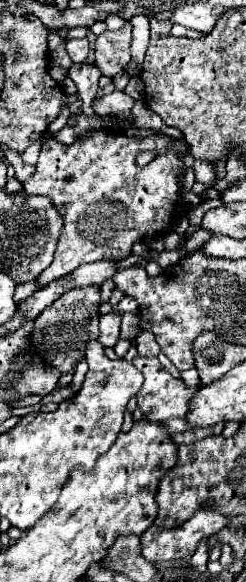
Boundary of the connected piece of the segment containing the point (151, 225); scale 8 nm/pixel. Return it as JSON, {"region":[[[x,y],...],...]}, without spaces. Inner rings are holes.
{"region":[[[95,129],[77,137],[71,145],[55,139],[43,143],[37,169],[23,181],[23,189],[47,197],[59,209],[63,233],[59,235],[55,261],[37,279],[39,287],[85,263],[121,261],[131,255],[135,243],[149,245],[175,231],[179,213],[183,213],[183,155],[189,155],[189,145],[161,131],[149,137],[129,137],[123,131]],[[143,151],[153,151],[155,159],[139,167],[135,159]]]}

